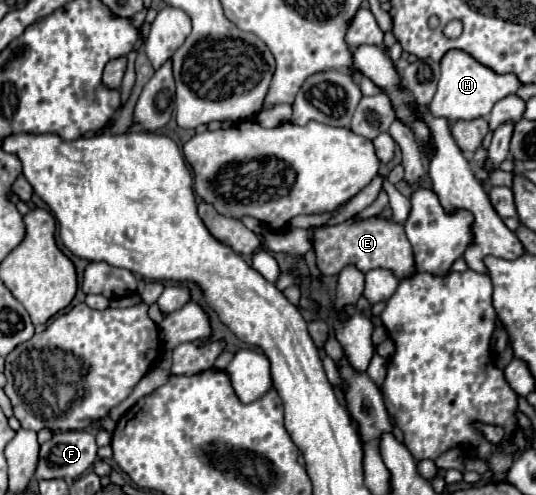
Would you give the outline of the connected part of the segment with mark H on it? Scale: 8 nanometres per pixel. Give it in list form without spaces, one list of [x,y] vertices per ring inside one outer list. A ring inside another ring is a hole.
[[[451,49],[445,53],[441,59],[441,77],[439,77],[439,87],[429,103],[429,109],[435,117],[447,117],[451,123],[459,119],[477,119],[477,117],[487,117],[491,107],[501,101],[507,95],[513,95],[519,89],[519,79],[513,73],[499,75],[493,69],[481,65],[477,59],[473,59],[469,53],[461,49]]]

